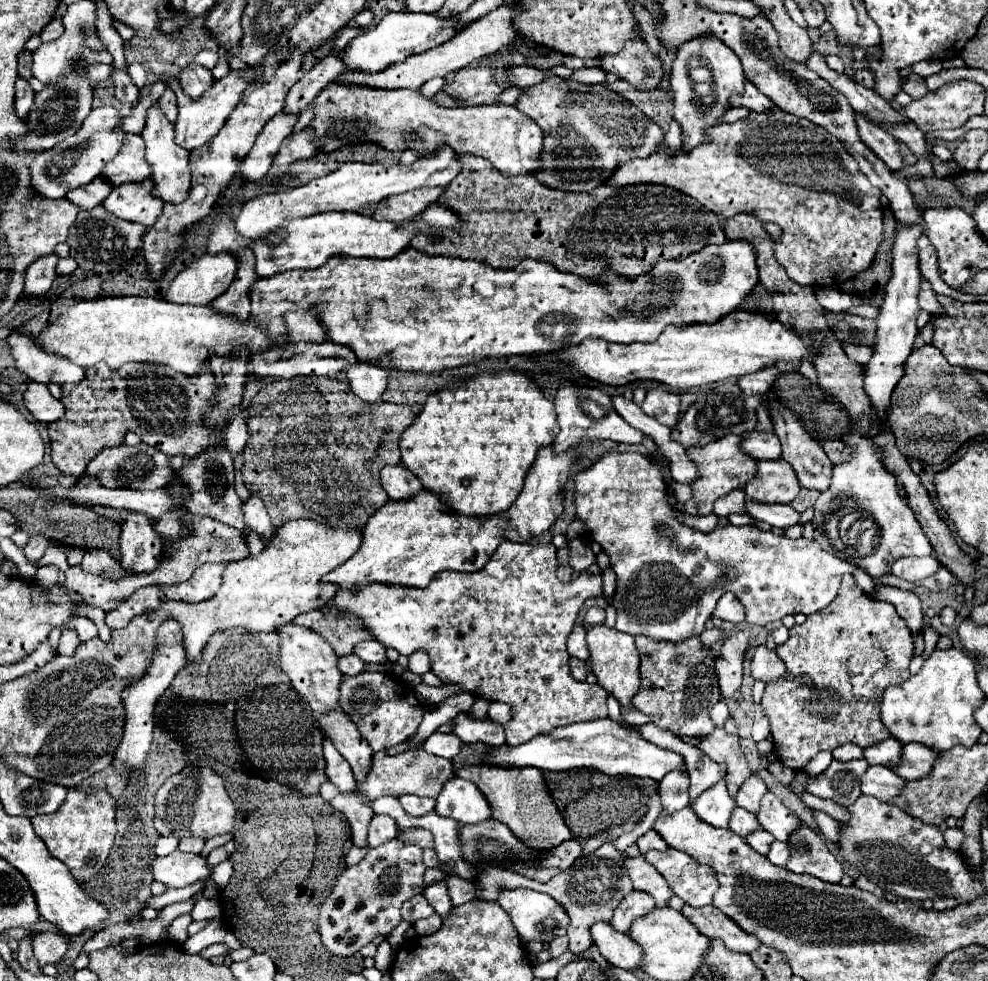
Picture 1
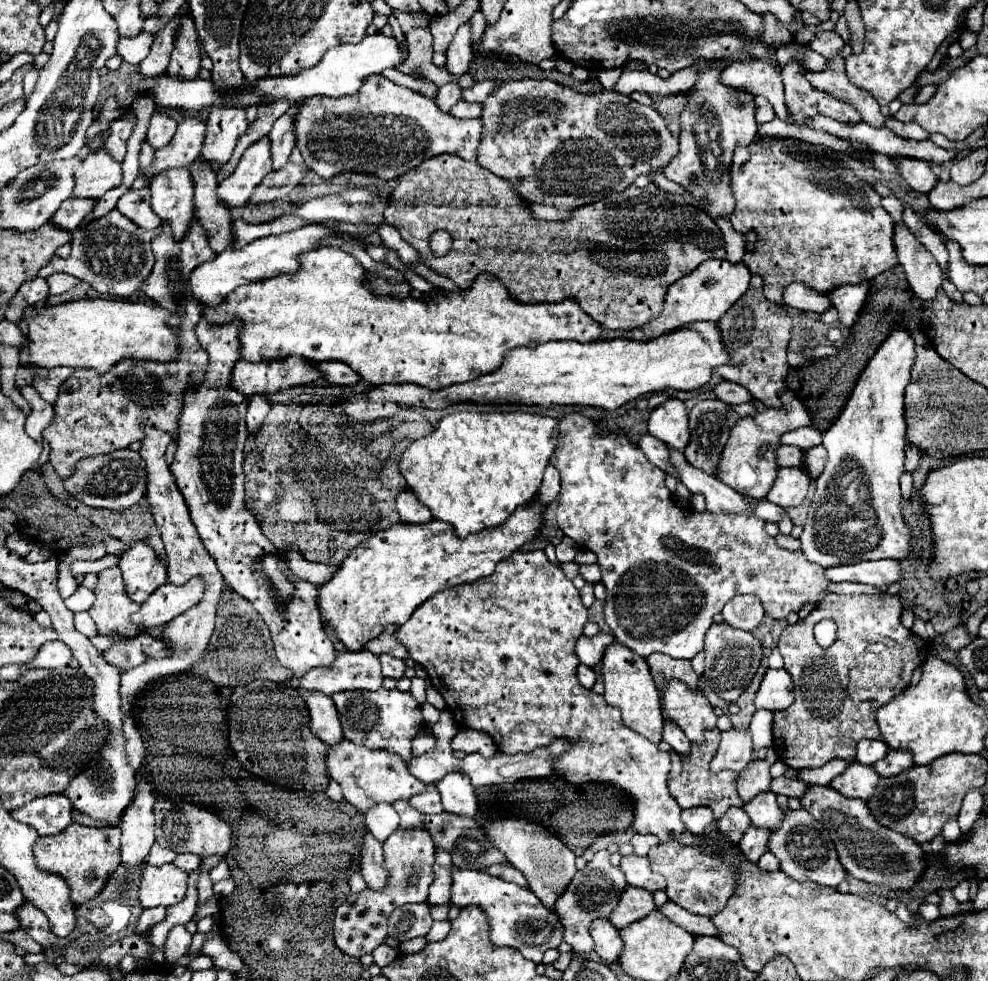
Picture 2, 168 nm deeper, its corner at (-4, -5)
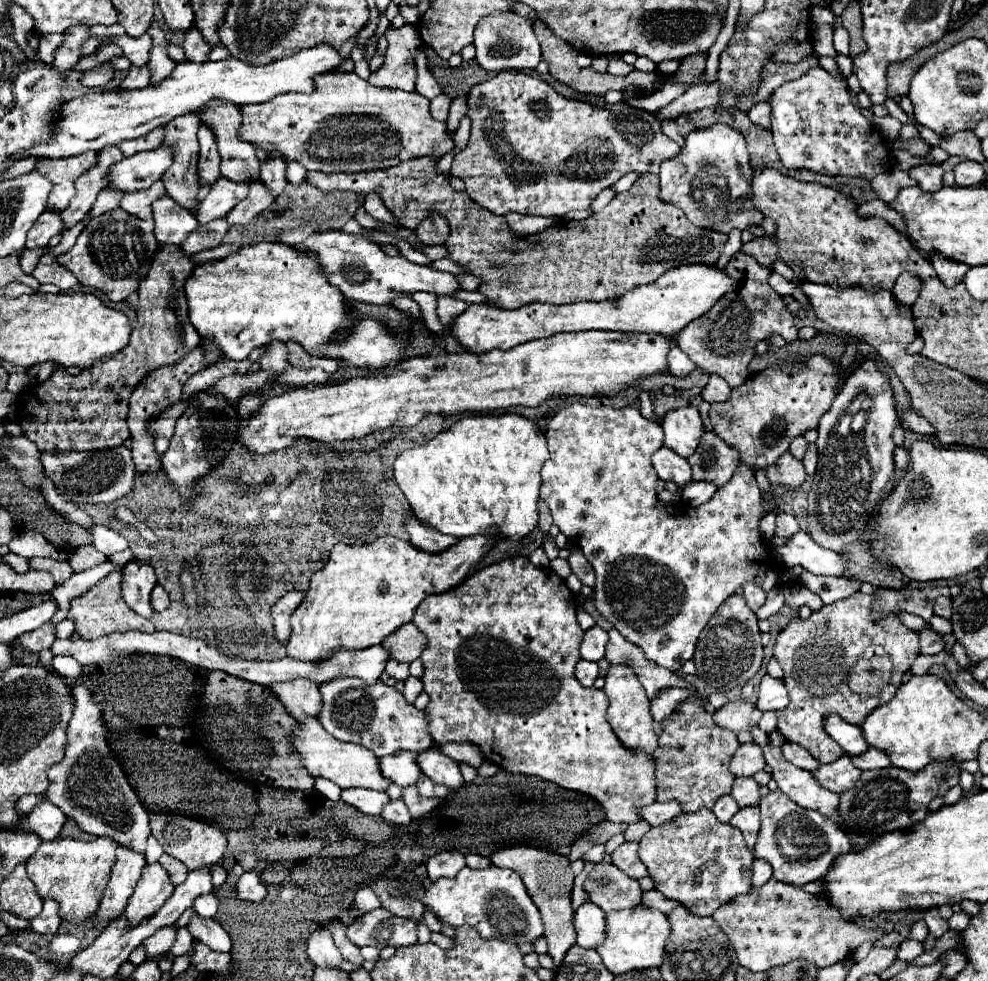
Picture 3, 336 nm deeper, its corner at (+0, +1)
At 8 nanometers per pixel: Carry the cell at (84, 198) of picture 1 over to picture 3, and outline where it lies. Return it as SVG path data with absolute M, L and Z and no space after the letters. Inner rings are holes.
M44 211L34 227L30 229L30 235L28 235L28 241L26 241L26 247L28 249L36 249L36 247L48 247L48 241L62 233L62 221L58 219L60 213L52 213L52 211Z

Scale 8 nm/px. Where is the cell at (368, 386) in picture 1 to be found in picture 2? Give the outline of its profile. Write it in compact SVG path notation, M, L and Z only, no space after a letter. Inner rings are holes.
M326 361L320 363L320 369L326 373L326 381L334 385L356 385L360 381L358 373L354 373L342 361Z

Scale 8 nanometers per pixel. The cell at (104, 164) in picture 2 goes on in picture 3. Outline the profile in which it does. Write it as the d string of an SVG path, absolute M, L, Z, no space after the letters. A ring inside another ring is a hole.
M84 151L74 157L42 159L40 163L36 163L34 169L52 181L52 191L48 193L46 209L62 211L76 193L74 181L82 173L86 173L92 163L96 163L96 151Z

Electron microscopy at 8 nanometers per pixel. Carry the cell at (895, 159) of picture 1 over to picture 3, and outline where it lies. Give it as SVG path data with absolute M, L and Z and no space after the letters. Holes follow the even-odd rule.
M918 165L910 169L910 177L914 177L920 185L922 191L928 193L936 193L944 187L942 177L944 177L944 169L940 165Z

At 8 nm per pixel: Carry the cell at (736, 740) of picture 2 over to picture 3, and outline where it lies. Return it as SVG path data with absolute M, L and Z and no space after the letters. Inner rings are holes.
M730 701L726 705L722 705L720 709L716 709L714 713L714 721L724 727L724 729L730 729L734 733L738 731L750 731L750 727L758 725L762 717L762 711L750 703L750 701Z

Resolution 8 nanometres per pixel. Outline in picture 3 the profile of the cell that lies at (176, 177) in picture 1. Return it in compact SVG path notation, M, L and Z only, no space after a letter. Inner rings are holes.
M170 197L154 201L152 213L154 235L160 245L182 245L184 239L198 227L196 217Z

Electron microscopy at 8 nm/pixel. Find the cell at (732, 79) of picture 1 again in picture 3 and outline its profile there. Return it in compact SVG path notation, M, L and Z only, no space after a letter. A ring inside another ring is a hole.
M716 123L708 129L692 131L686 137L686 145L682 147L680 155L662 163L660 185L662 185L660 199L680 207L686 213L688 221L696 227L728 233L734 227L736 229L750 227L750 217L756 215L756 213L742 213L738 207L740 199L752 197L750 157L746 151L744 135L724 123ZM706 199L710 199L708 205L704 205ZM704 209L708 209L710 213L706 213Z

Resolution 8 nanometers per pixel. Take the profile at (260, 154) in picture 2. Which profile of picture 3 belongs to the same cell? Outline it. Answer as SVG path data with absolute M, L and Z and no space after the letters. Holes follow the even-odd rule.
M220 177L212 185L206 199L198 205L198 211L196 211L198 223L204 225L212 219L224 217L236 203L242 201L242 197L246 197L248 189L250 189L250 183L230 183L230 179Z

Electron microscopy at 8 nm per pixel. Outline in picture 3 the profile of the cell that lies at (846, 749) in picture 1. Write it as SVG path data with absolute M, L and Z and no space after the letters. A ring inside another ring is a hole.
M786 741L786 743L782 745L782 753L784 753L786 761L790 761L792 765L802 767L802 769L806 769L806 771L814 771L814 767L820 765L820 763L814 763L812 755L810 755L806 749L802 749L800 745L790 743L790 741Z

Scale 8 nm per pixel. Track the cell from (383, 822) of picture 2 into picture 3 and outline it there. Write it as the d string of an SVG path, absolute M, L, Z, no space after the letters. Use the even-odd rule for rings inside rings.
M350 787L350 789L342 789L340 799L348 805L354 805L356 809L360 809L366 815L374 815L380 817L382 813L382 803L386 803L388 795L384 791L372 791L372 789L362 789L362 787Z

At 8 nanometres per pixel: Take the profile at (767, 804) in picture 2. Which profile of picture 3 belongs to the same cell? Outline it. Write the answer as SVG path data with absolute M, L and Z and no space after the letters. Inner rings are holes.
M736 777L732 785L732 797L740 807L752 807L760 803L760 787L752 777Z

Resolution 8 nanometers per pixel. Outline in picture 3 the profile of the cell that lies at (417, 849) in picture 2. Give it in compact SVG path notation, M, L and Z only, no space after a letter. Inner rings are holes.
M390 799L384 809L382 809L382 819L386 819L388 823L406 829L412 821L410 811L406 811L406 805L402 803L402 799Z

